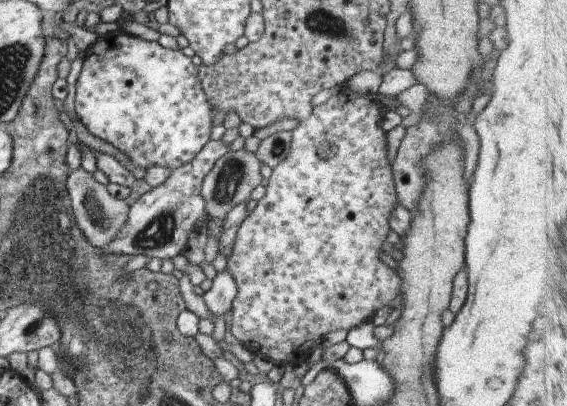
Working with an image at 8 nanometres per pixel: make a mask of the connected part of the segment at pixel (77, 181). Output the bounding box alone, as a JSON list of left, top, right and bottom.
[64,168,129,248]

